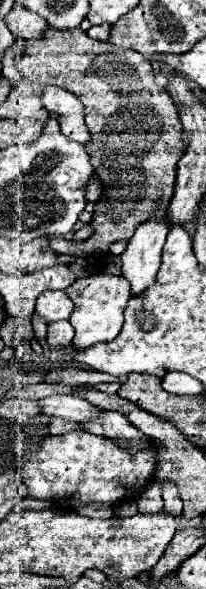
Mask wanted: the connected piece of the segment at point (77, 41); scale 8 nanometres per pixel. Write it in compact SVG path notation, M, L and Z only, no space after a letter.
M48 28L44 32L44 42L28 42L26 52L18 62L22 76L32 76L38 84L52 84L58 88L66 88L84 106L86 126L92 134L92 142L86 146L92 164L96 166L96 174L104 184L104 198L96 202L94 210L94 234L88 242L72 242L64 238L50 238L50 248L58 254L72 254L72 256L100 256L108 252L108 246L116 240L128 242L140 222L156 214L156 208L166 208L174 194L174 180L176 180L176 164L180 154L184 154L180 146L182 126L178 118L178 108L174 106L166 88L158 86L154 80L154 68L148 58L136 54L134 50L120 50L110 42L98 42L88 38L86 32L80 28L70 30L56 30Z

